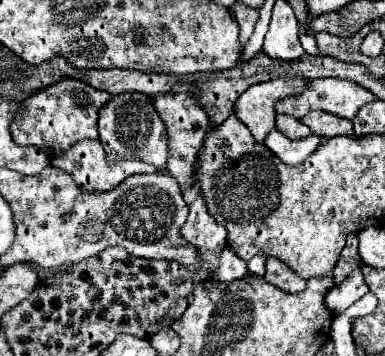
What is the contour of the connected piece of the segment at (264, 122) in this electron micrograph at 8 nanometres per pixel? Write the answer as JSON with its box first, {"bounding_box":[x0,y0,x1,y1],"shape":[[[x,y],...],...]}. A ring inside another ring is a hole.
{"bounding_box":[234,78,306,142],"shape":[[[276,78],[274,82],[260,82],[250,86],[234,104],[234,114],[248,126],[256,142],[264,142],[266,134],[274,130],[274,104],[290,94],[298,94],[306,86],[306,78]]]}

